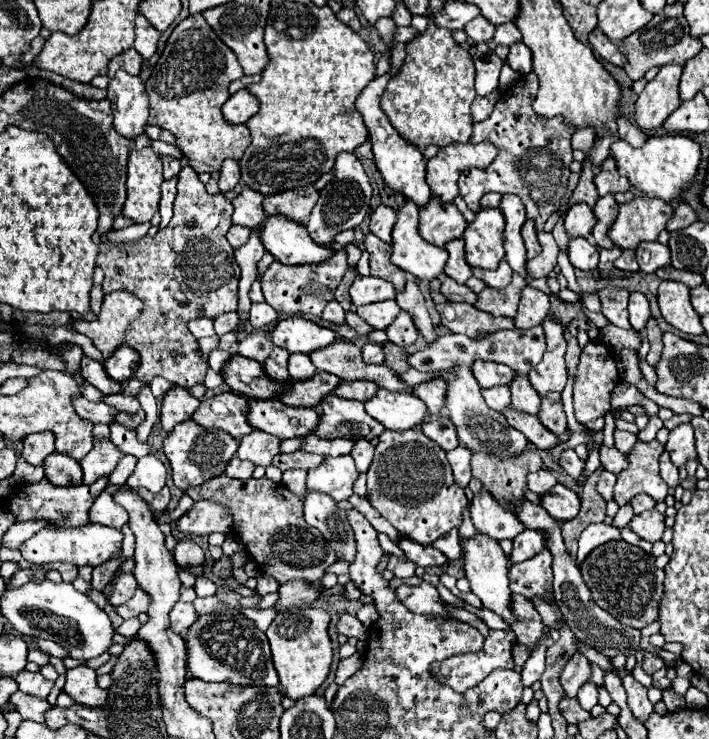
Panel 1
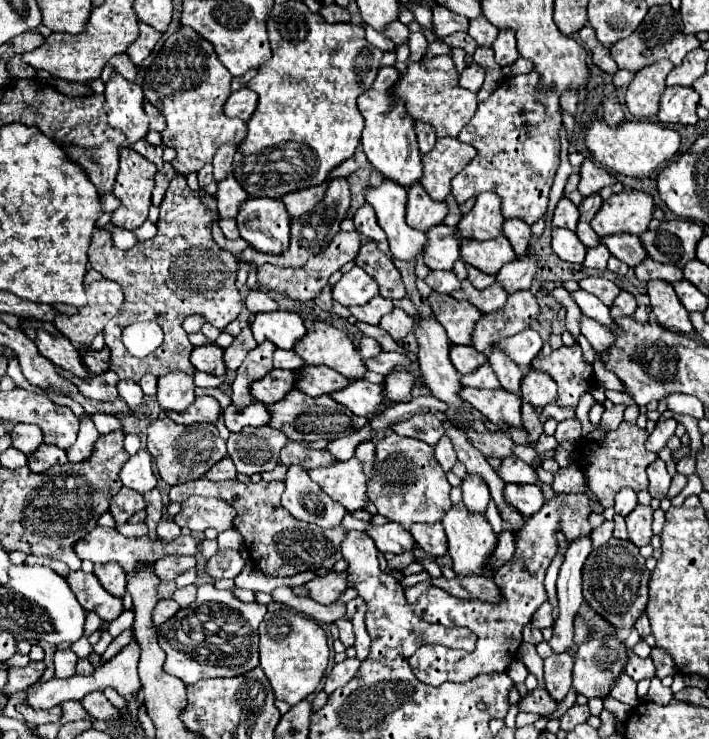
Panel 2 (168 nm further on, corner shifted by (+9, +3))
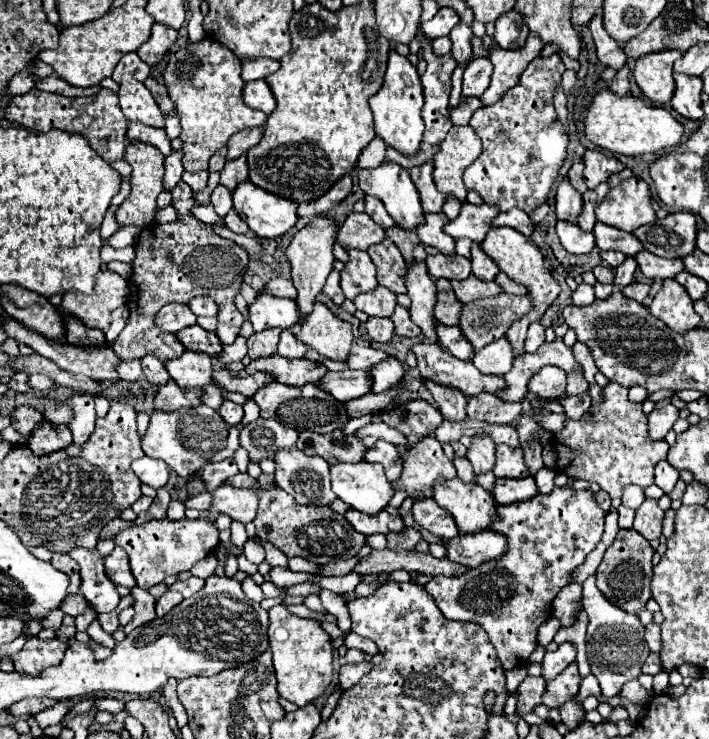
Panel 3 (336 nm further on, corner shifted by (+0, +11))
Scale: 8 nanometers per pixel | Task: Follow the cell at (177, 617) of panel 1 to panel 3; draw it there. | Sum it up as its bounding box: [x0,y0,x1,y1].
[156,590,182,616]

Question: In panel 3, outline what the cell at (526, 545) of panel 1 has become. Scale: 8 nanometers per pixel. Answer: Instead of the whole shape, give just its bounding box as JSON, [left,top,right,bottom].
[448,532,506,568]

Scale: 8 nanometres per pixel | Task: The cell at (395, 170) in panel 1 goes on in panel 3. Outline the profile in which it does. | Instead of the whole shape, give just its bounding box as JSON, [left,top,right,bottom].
[370,48,424,154]

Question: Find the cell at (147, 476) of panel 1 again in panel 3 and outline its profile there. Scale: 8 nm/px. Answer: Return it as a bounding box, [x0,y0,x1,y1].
[132,458,170,488]

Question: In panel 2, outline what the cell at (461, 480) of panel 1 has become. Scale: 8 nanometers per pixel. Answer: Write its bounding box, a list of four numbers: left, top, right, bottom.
[435,436,457,472]

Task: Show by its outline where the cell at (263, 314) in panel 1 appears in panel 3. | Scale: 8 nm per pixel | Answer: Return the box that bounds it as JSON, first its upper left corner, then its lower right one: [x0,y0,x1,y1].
[266,278,296,298]

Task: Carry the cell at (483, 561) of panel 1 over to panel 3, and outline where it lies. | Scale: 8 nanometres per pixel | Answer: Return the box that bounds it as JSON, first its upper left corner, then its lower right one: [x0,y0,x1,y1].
[432,478,496,534]

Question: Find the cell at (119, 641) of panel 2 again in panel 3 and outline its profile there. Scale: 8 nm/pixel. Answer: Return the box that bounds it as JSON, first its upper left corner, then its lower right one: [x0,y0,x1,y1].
[122,588,156,634]

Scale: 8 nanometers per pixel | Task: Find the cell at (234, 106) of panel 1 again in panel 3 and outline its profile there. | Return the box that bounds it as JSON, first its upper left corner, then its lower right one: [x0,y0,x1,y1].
[242,80,276,114]

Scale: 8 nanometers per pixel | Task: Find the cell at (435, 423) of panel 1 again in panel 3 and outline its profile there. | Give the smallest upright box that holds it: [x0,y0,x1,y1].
[378,400,444,436]

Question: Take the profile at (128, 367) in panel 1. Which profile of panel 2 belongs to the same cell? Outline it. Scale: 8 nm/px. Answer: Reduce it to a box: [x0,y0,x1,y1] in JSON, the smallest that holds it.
[81,346,111,374]

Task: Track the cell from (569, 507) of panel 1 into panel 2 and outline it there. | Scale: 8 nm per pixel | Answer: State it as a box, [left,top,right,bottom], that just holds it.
[505,484,547,518]

